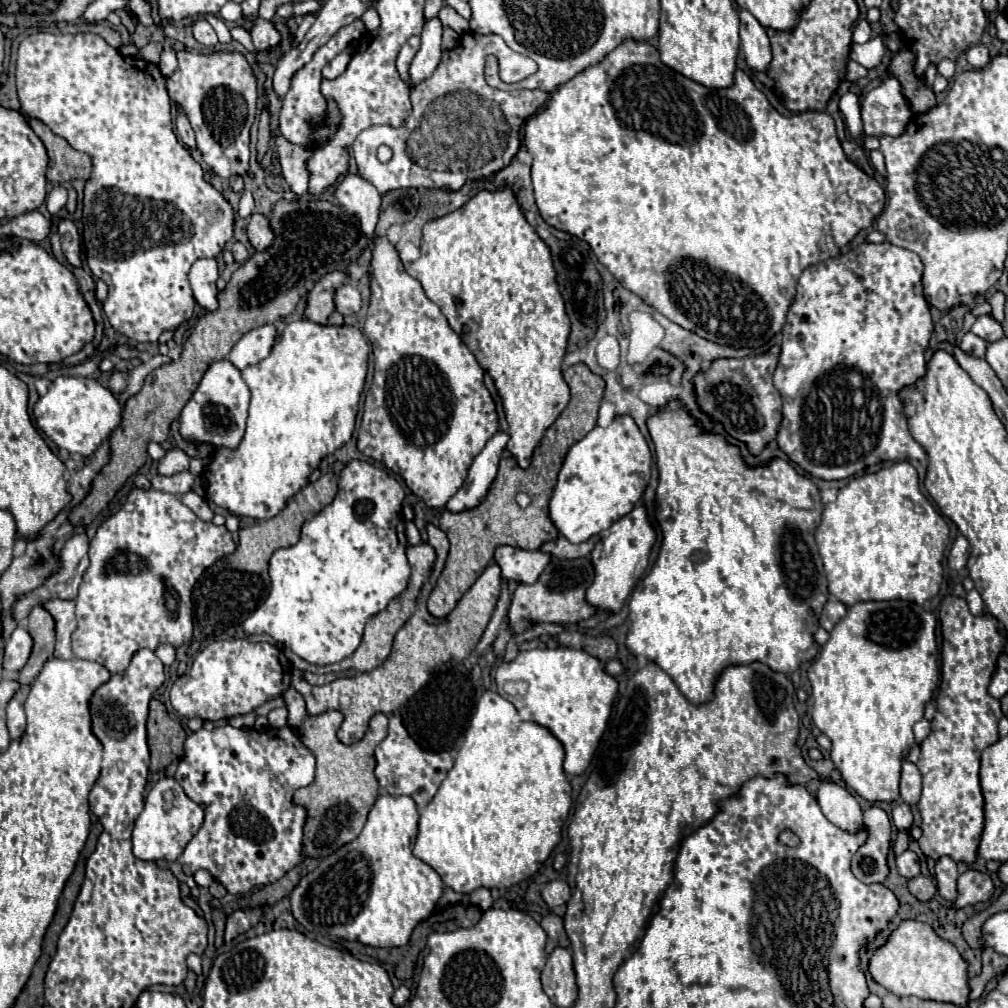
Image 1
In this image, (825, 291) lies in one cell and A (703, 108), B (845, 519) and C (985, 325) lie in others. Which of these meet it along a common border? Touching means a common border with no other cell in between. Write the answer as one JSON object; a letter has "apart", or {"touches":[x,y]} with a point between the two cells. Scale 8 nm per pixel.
{"A":{"touches":[797,282]},"B":{"touches":[901,460]},"C":"apart"}

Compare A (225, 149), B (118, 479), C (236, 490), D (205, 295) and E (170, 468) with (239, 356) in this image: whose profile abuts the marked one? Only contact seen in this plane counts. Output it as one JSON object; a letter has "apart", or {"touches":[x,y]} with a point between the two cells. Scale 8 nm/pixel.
{"A":"apart","B":{"touches":[246,333]},"C":{"touches":[262,359]},"D":"apart","E":"apart"}

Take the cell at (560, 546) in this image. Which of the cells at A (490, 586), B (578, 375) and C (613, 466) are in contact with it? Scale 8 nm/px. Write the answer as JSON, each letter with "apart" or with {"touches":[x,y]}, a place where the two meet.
{"A":"apart","B":{"touches":[548,541]},"C":{"touches":[577,543]}}

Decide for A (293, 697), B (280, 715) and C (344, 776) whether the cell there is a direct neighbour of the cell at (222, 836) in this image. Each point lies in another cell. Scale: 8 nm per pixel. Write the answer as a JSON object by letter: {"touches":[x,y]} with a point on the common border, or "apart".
{"A":{"touches":[292,727]},"B":{"touches":[277,727]},"C":{"touches":[302,787]}}

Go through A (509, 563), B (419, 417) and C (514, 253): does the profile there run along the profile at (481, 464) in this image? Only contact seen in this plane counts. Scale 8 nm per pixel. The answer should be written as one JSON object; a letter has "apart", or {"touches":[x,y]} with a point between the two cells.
{"A":"apart","B":{"touches":[469,468]},"C":{"touches":[508,441]}}

